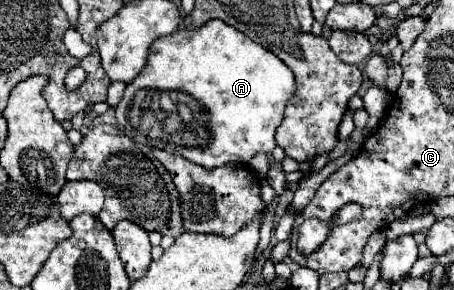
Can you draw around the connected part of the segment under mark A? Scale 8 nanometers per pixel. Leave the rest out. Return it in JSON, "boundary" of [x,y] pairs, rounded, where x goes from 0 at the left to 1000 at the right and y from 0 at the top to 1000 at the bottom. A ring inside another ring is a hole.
{"boundary":[[[469,66],[443,100],[403,100],[346,134],[333,155],[324,231],[297,279],[280,293],[267,355],[253,369],[253,403],[280,472],[328,507],[368,514],[425,562],[469,583],[496,562],[544,562],[566,528],[597,528],[606,514],[606,445],[619,431],[623,376],[632,369],[632,348],[641,348],[645,321],[650,266],[615,197],[500,79]],[[372,314],[381,334],[412,328],[434,341],[438,403],[425,397],[416,362],[381,348]]]}

